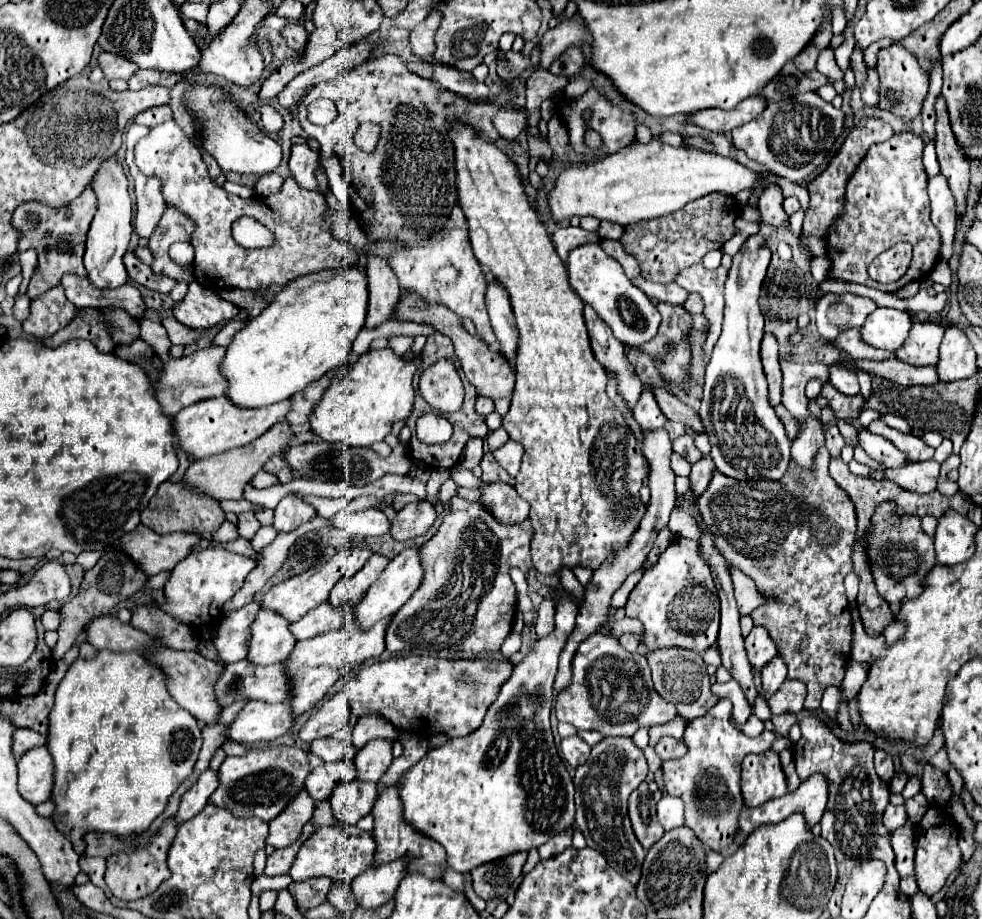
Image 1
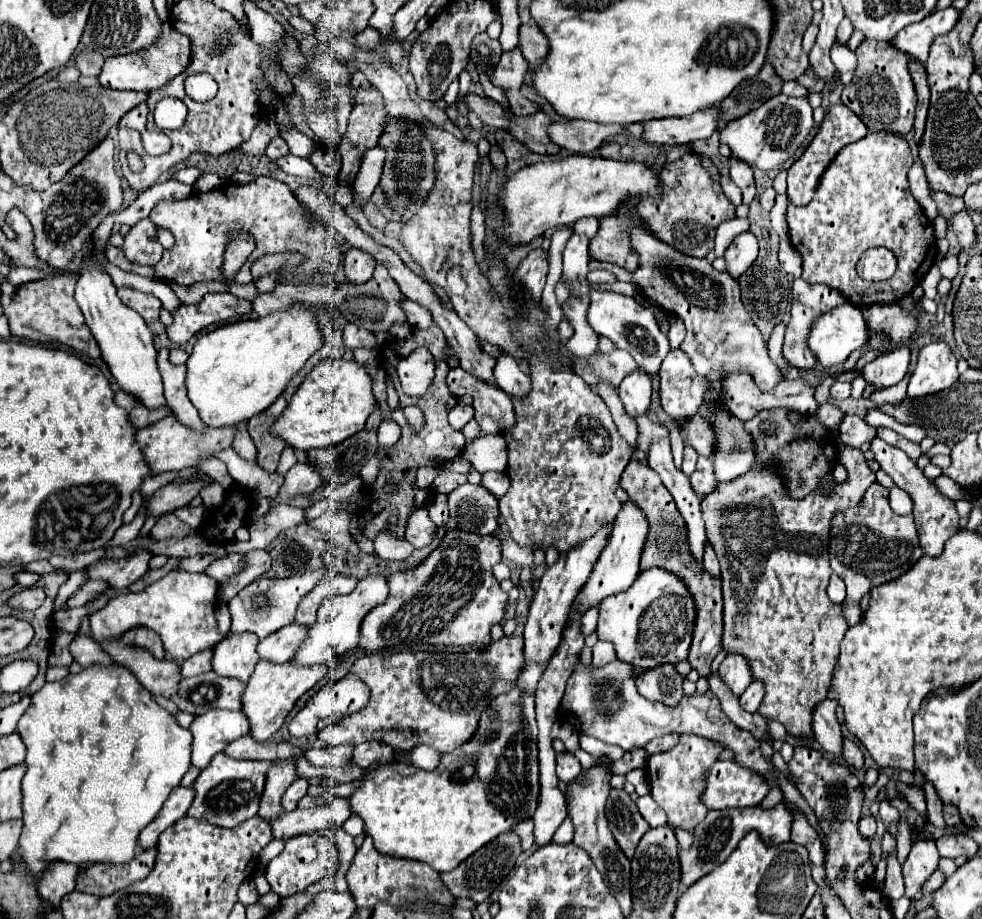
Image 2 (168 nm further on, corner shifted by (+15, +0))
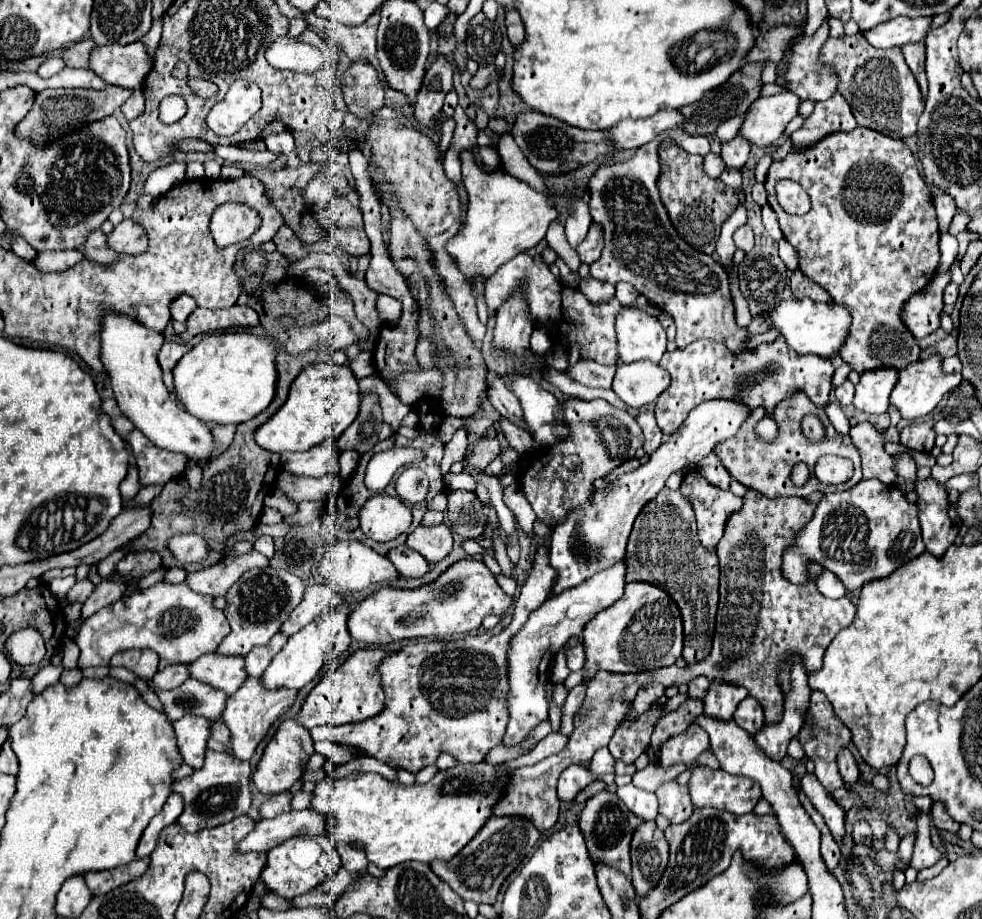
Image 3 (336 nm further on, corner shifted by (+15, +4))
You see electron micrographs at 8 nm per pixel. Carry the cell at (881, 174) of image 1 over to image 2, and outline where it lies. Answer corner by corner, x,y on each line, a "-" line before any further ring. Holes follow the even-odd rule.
869,132
865,138
841,148
833,158
833,164
827,166
825,174
821,174
821,182
817,184
817,194
809,204
797,208
787,204
787,224
789,224
789,242
803,256
803,280
809,284
827,284
839,290
849,302
859,308
871,304
893,304
903,300
913,292
913,288
923,280
929,268
935,262
937,246
935,234
931,228
931,220
925,216
917,204
917,200
909,192
907,172
913,166
913,156
907,140
903,136
895,136
889,132
-
869,248
887,248
897,258
897,270
889,280
883,282
865,282
855,266
861,254

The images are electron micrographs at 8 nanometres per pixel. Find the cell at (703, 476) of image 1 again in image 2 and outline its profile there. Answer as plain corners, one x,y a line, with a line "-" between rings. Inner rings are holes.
699,456
697,470
691,474
691,486
697,494
711,494
717,488
717,478
713,474
713,460

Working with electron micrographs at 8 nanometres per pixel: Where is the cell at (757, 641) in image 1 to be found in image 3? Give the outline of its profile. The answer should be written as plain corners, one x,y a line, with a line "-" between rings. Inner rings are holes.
713,680
709,684
709,692
705,696
705,712
713,714
715,718
731,718
737,704
747,696
743,686
735,686
731,682

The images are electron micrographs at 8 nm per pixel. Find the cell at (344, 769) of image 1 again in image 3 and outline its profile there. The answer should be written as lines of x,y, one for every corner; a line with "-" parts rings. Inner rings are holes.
289,790
267,798
261,804
261,816
263,818
275,818
275,816
279,816
283,812
289,812
291,810
291,798
293,798
293,794

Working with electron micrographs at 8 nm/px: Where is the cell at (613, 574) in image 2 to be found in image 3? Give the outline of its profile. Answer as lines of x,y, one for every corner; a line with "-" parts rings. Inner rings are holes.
625,558
615,562
613,566
605,568
603,572
593,574
587,582
565,590
563,594
545,600
527,620
527,624
513,636
509,648
509,726
503,738
503,744
515,746
519,744
533,726
547,718
549,700
545,686
549,682
549,670
553,664
555,654
561,646
575,634
581,634
585,624
601,610
615,604
625,590
625,574
627,562

